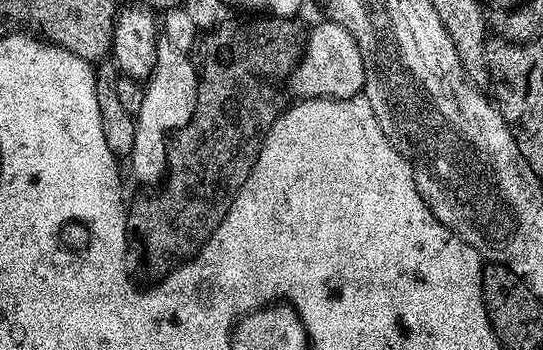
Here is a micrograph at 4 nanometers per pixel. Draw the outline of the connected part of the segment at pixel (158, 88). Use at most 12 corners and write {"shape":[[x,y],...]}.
{"shape":[[160,43],[134,117],[131,172],[155,186],[193,118],[192,57]]}

